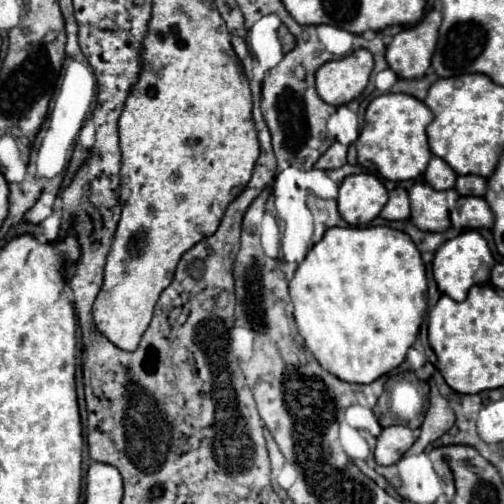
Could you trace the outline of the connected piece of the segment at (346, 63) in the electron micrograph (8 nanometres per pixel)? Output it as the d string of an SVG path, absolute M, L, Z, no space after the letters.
M355 50L353 54L323 64L317 78L317 94L331 106L343 106L355 100L367 86L373 70L373 54L369 50Z

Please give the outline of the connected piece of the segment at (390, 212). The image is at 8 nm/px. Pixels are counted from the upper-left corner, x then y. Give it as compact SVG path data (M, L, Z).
M395 188L389 192L389 202L381 210L381 218L385 220L407 220L409 218L409 198L403 188Z

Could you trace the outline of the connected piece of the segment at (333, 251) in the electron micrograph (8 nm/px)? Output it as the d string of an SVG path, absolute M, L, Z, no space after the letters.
M389 226L329 228L289 282L295 322L323 370L351 384L371 384L395 370L427 314L427 278L413 240Z

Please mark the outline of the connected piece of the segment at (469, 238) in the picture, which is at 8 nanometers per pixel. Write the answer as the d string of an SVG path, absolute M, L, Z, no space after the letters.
M467 230L463 234L459 234L453 240L447 240L437 252L435 252L435 260L433 260L433 278L439 286L441 294L447 294L449 298L453 298L455 302L463 302L469 288L475 284L485 284L489 280L489 272L493 268L495 260L491 256L491 250L485 242L485 238L475 232L475 230Z

